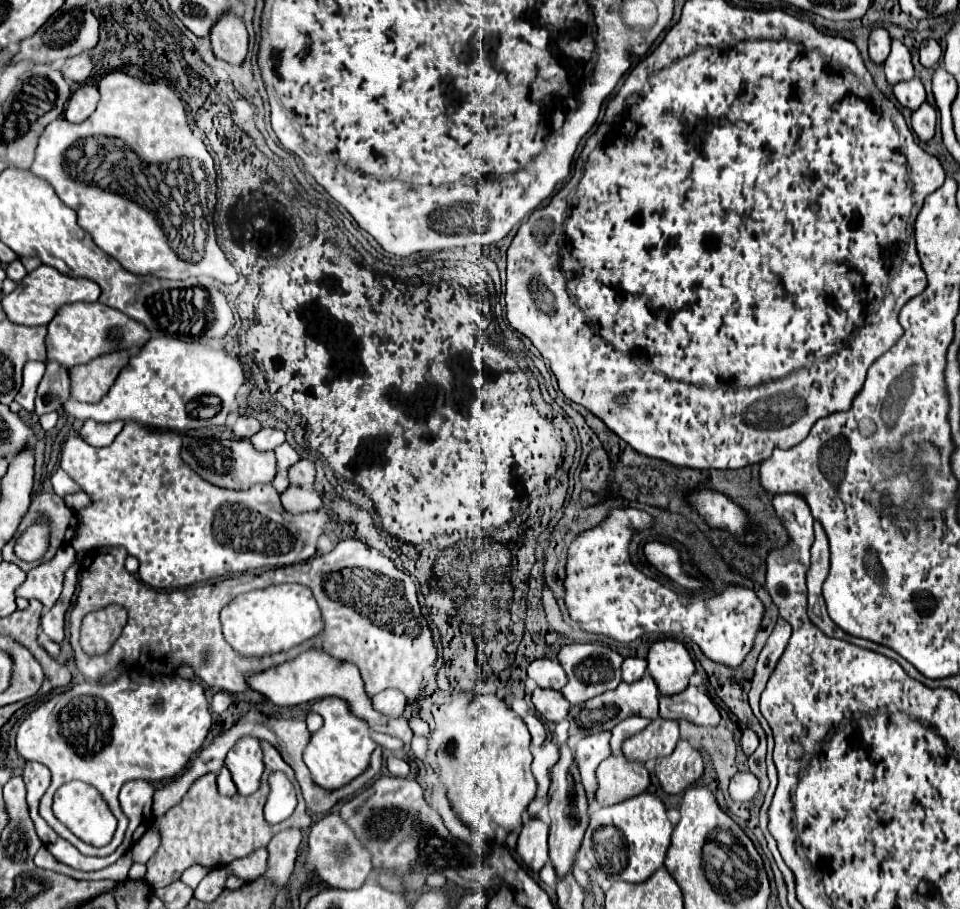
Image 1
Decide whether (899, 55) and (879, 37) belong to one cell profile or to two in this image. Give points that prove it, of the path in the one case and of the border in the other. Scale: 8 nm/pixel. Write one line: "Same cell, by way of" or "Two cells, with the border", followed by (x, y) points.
Two cells, with the border (883, 64), (884, 61), (888, 58), (888, 55), (890, 54), (891, 39)

